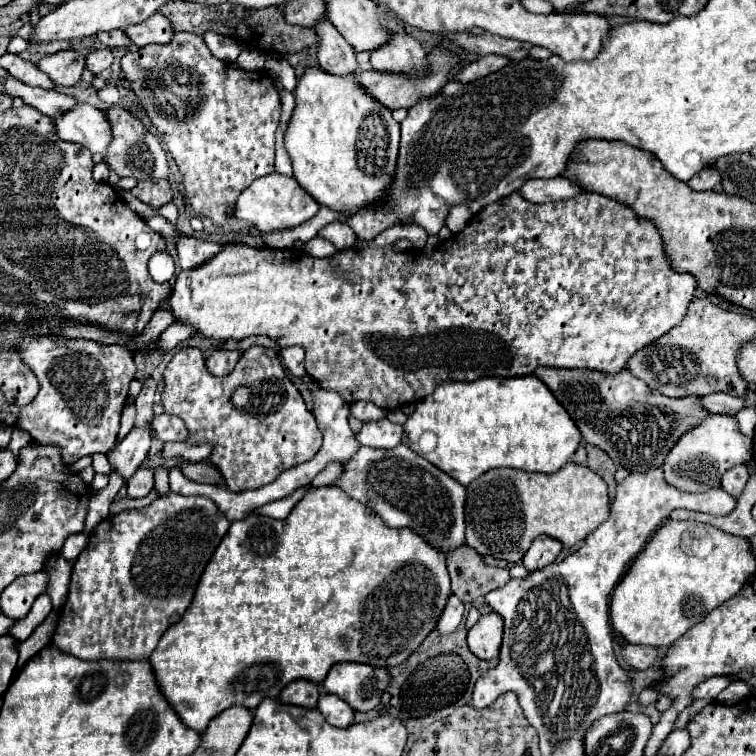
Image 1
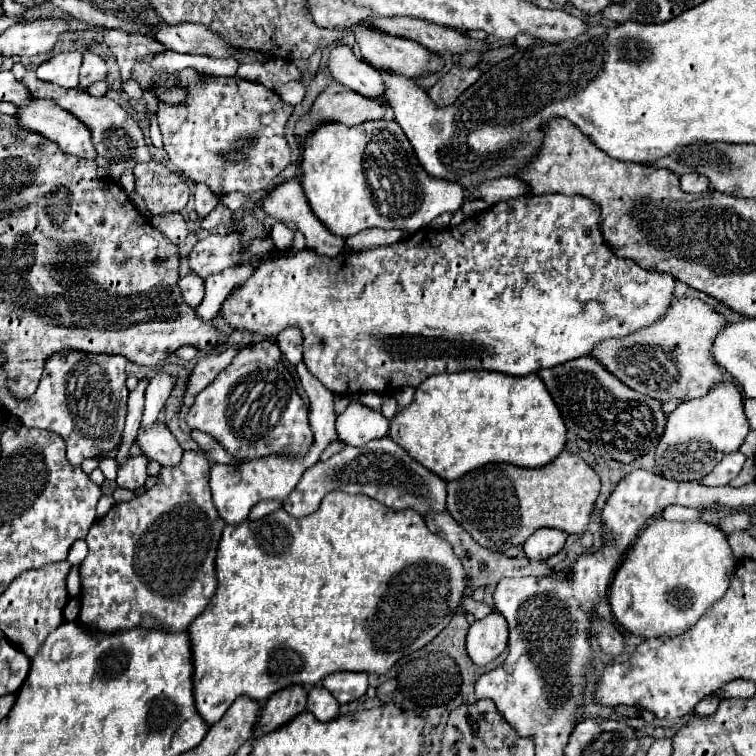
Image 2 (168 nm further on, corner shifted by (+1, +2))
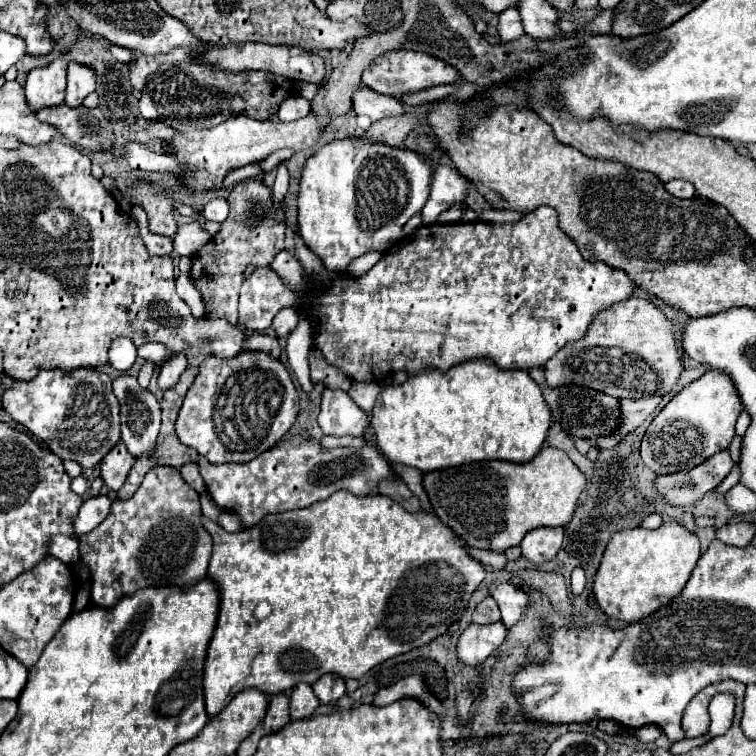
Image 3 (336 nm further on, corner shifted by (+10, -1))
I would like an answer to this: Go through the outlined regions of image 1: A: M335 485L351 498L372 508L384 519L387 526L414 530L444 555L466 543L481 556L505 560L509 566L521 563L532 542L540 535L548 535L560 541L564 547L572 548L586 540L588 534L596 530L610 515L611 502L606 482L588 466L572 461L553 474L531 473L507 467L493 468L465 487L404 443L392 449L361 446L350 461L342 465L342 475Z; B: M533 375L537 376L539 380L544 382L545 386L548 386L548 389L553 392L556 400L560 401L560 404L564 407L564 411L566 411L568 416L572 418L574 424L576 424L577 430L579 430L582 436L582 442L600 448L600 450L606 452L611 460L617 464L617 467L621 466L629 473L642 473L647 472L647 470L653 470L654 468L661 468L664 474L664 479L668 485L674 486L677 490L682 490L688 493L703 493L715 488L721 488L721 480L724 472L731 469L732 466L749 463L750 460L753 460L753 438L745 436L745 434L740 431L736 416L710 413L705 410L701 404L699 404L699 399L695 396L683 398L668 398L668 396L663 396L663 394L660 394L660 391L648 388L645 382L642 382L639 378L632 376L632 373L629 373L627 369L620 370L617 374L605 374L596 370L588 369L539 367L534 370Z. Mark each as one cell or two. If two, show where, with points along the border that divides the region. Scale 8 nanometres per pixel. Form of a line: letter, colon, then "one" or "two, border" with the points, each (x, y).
A: two, border (466, 487), (463, 503), (465, 542)
B: two, border (711, 414), (691, 427), (675, 443), (667, 452), (661, 467)

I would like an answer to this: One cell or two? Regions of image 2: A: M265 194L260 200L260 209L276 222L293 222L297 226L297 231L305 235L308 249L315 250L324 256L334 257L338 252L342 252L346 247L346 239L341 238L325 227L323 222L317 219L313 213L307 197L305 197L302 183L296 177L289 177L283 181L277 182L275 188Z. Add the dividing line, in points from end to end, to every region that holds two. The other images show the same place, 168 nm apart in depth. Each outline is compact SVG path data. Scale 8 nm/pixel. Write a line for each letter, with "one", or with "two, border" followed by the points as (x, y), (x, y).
A: one

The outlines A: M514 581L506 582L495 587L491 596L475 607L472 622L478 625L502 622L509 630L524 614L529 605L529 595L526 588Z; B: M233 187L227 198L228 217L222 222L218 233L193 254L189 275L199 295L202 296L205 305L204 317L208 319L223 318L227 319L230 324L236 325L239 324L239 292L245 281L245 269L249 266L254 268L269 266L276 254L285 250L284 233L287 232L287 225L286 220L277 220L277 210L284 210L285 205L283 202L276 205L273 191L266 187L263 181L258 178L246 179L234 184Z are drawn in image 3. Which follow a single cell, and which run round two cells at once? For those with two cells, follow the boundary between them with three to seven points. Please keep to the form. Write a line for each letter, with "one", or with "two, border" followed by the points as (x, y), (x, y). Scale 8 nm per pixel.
A: two, border (491, 596), (497, 604), (501, 621)
B: one

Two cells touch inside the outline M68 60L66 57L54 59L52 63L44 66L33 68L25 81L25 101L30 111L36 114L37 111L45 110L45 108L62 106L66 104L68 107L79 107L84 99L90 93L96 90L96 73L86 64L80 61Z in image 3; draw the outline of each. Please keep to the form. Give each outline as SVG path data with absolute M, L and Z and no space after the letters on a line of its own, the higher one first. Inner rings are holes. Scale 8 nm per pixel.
M63 56L28 73L24 86L25 101L32 113L64 104L67 66L68 59Z
M68 60L67 87L64 104L68 107L79 107L90 93L96 90L96 73L80 61Z

